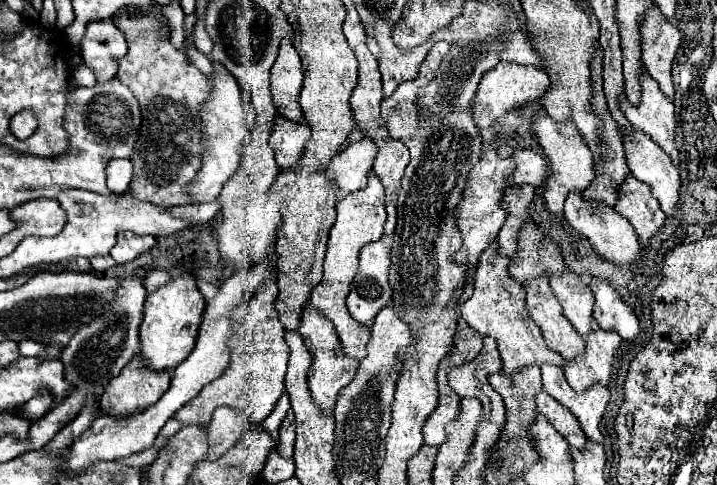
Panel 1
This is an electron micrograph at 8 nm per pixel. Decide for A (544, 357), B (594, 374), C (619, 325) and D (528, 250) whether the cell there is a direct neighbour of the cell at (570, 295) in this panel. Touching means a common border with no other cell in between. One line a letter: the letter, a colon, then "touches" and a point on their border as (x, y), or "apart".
A: apart
B: touches (590, 334)
C: touches (594, 301)
D: touches (557, 275)

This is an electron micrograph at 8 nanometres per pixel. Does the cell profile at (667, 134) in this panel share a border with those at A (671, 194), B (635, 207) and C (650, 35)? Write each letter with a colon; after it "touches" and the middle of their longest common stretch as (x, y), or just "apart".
A: touches (658, 145)
B: apart
C: touches (659, 86)

